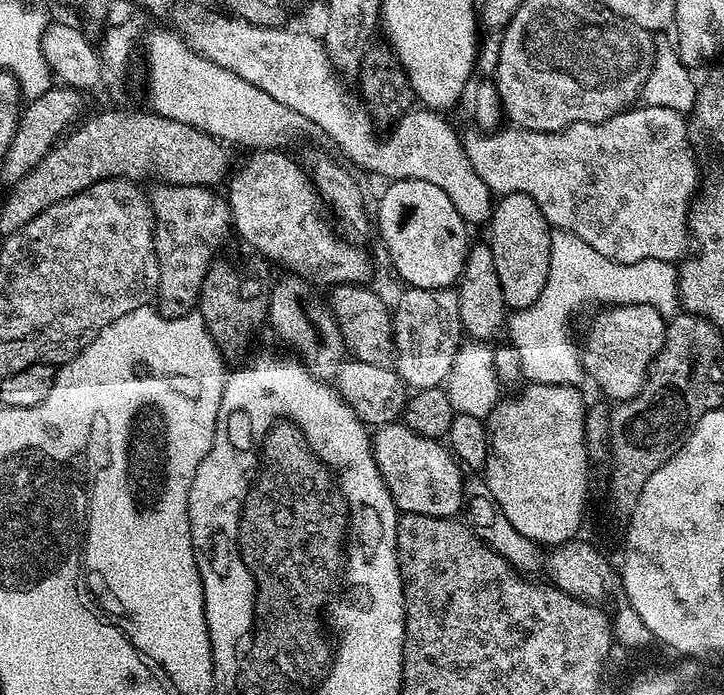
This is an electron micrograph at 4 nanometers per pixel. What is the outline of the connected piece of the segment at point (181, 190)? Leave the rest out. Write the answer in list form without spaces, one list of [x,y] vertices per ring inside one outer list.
[[[163,182],[155,185],[157,188],[150,192],[150,199],[152,202],[152,216],[156,220],[156,257],[160,263],[160,286],[158,289],[158,303],[159,311],[163,312],[165,316],[185,316],[187,312],[193,311],[197,307],[197,300],[200,297],[202,290],[203,279],[206,278],[207,270],[211,266],[213,260],[217,259],[220,247],[224,244],[224,239],[227,238],[228,232],[233,231],[232,226],[232,212],[228,209],[228,201],[223,195],[215,196],[211,187],[199,188],[198,186],[178,186],[177,184],[165,184]]]

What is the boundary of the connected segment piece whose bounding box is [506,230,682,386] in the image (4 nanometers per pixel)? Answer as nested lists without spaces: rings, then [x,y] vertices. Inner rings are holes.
[[[553,231],[550,238],[549,277],[546,286],[538,300],[528,309],[513,311],[506,320],[506,336],[508,332],[510,345],[518,352],[521,359],[521,377],[529,384],[549,384],[550,386],[579,385],[585,379],[582,348],[572,341],[572,328],[568,323],[572,315],[583,306],[587,300],[597,300],[600,306],[615,306],[618,304],[645,304],[654,306],[658,314],[662,314],[665,322],[673,320],[681,311],[680,278],[678,268],[670,260],[643,260],[640,264],[619,264],[594,250],[594,246],[586,246],[582,238],[569,232]]]

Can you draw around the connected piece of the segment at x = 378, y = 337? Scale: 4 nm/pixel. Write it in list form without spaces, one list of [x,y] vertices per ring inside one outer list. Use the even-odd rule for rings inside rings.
[[[337,284],[331,289],[332,297],[327,297],[326,303],[331,308],[338,326],[342,330],[344,348],[350,353],[351,359],[370,362],[370,366],[388,366],[393,363],[396,343],[392,337],[392,314],[390,304],[383,300],[372,286],[362,284]]]

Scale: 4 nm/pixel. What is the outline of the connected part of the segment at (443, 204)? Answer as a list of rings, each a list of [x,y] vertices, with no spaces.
[[[393,180],[388,189],[380,196],[380,205],[374,212],[374,228],[380,231],[379,243],[386,246],[391,260],[391,271],[396,271],[409,288],[451,288],[457,283],[468,257],[470,239],[469,225],[454,210],[454,202],[438,190],[438,186],[430,186],[430,182],[417,180]]]

